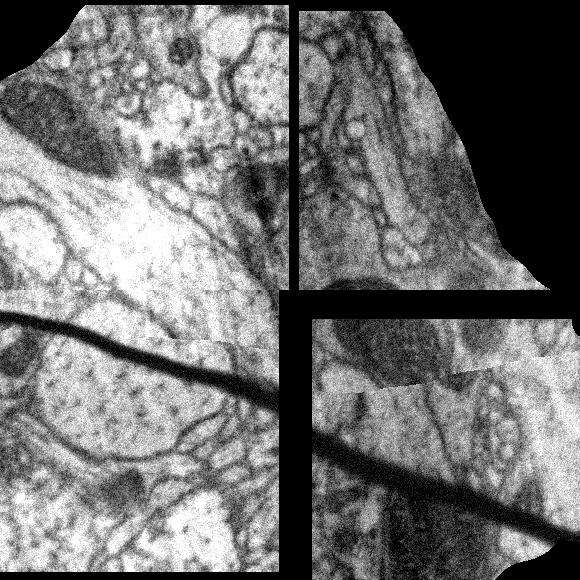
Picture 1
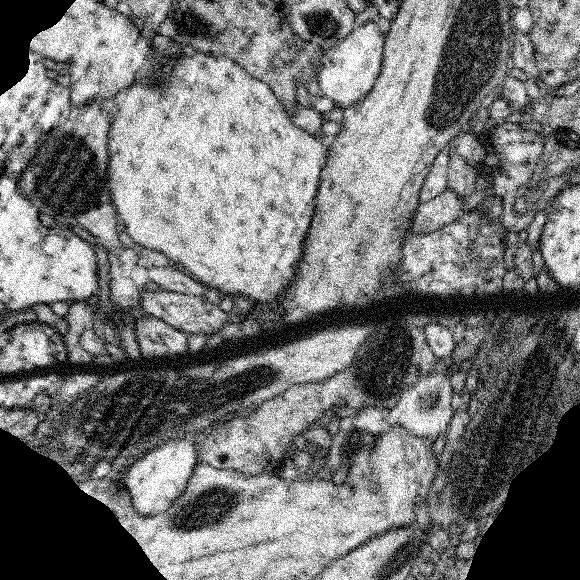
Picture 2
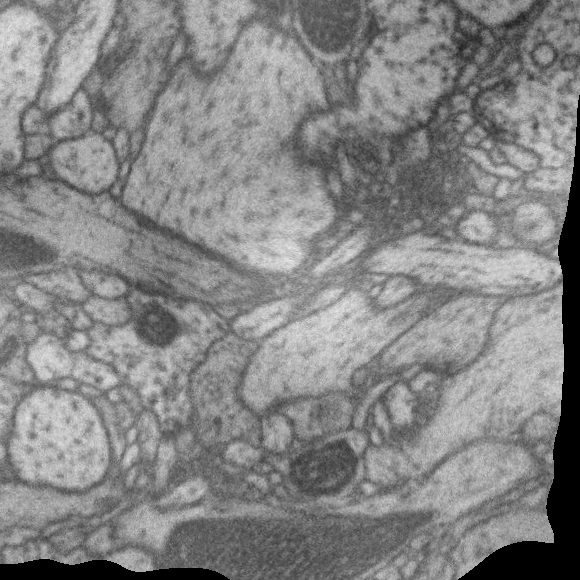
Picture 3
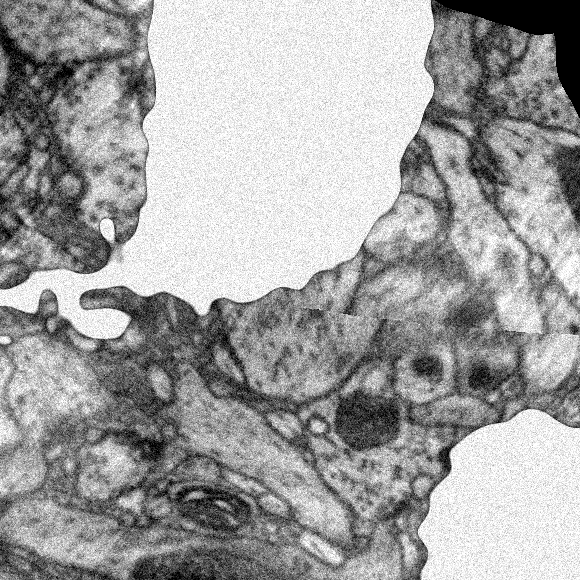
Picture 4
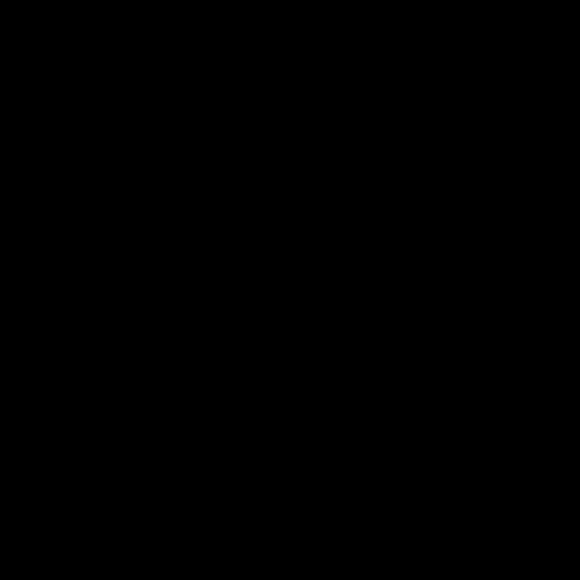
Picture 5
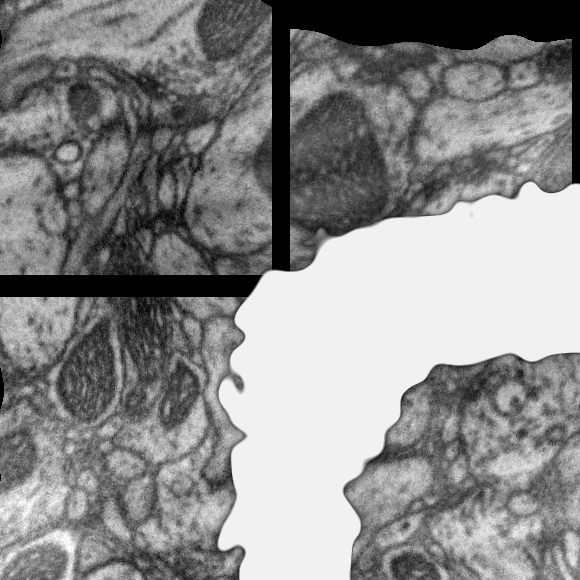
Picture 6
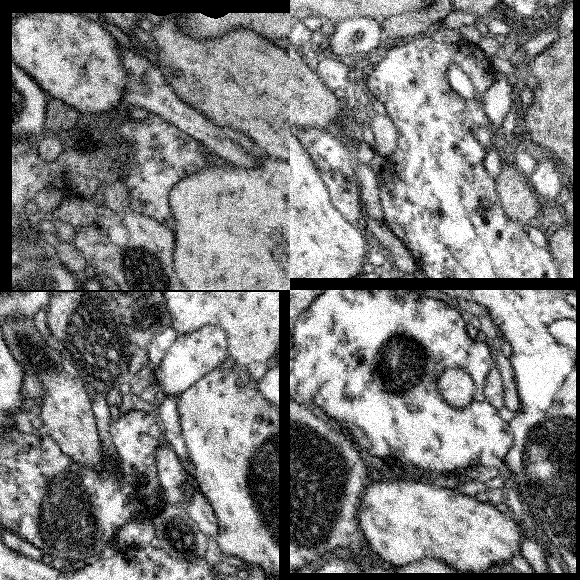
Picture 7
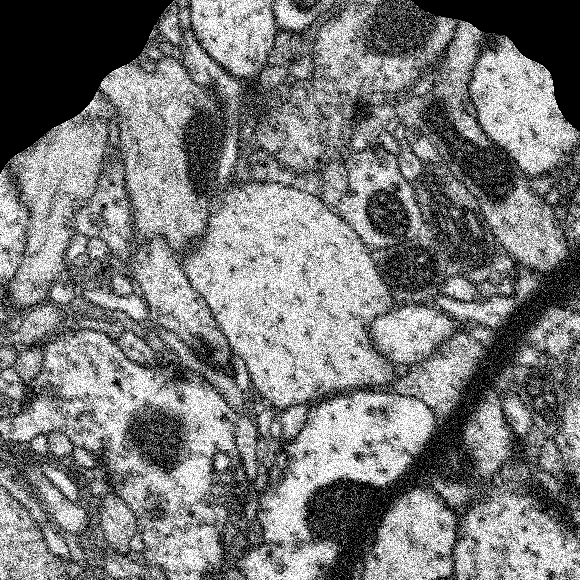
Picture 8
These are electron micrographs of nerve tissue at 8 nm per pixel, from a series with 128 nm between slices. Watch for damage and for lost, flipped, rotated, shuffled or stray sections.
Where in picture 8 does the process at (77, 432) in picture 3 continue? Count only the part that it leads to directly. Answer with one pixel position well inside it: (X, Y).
(231, 16)

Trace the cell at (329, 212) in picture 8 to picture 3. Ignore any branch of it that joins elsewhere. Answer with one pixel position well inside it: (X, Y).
(202, 164)

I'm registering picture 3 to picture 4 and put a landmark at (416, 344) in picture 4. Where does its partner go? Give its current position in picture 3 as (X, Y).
(103, 252)

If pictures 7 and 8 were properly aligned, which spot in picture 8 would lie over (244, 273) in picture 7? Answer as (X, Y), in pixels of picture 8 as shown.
(334, 295)

